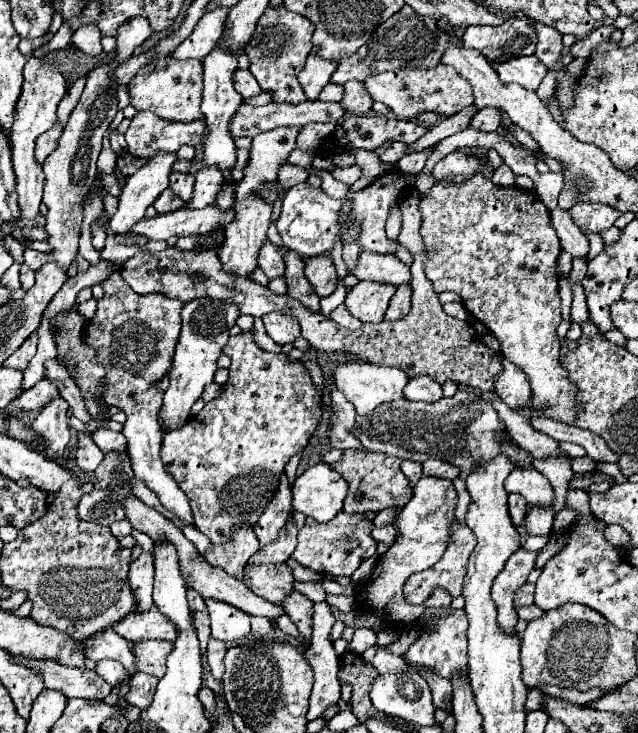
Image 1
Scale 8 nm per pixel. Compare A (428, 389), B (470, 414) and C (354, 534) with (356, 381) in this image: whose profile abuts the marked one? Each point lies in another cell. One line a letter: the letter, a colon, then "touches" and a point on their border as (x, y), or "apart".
A: touches (404, 387)
B: touches (379, 405)
C: apart

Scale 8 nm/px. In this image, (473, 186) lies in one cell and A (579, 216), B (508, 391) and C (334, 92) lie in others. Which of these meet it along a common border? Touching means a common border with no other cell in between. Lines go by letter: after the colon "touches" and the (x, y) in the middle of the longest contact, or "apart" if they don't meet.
A: apart
B: touches (522, 371)
C: apart

